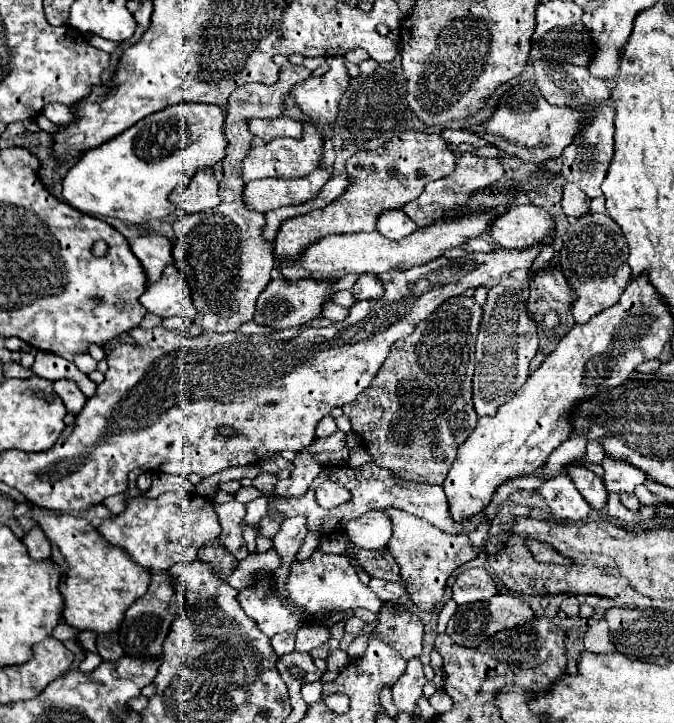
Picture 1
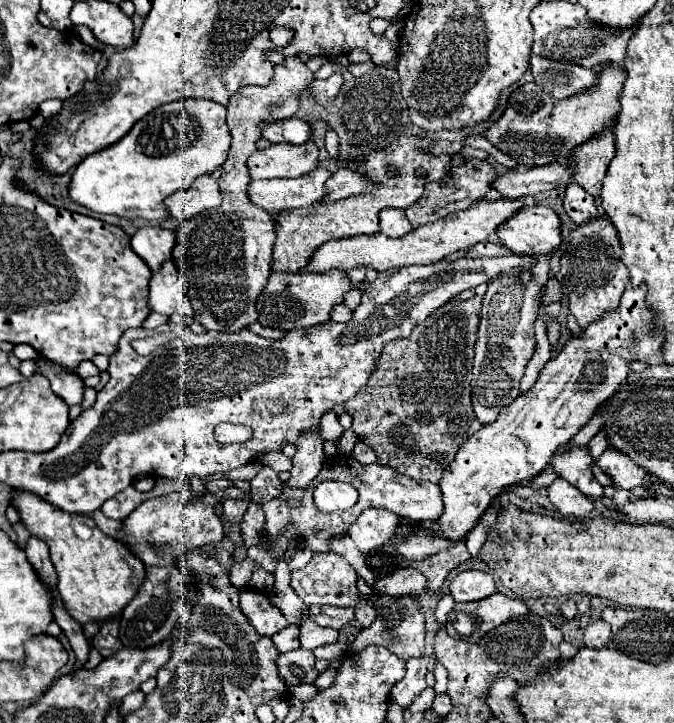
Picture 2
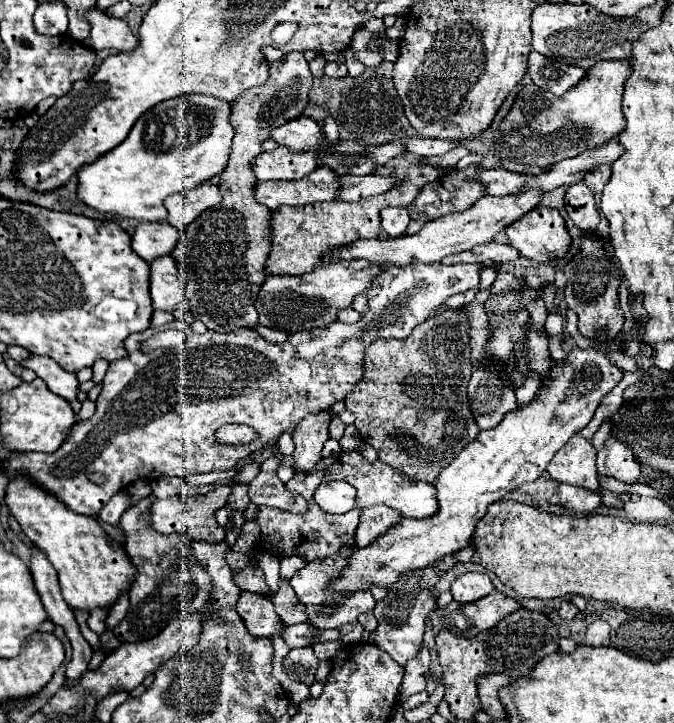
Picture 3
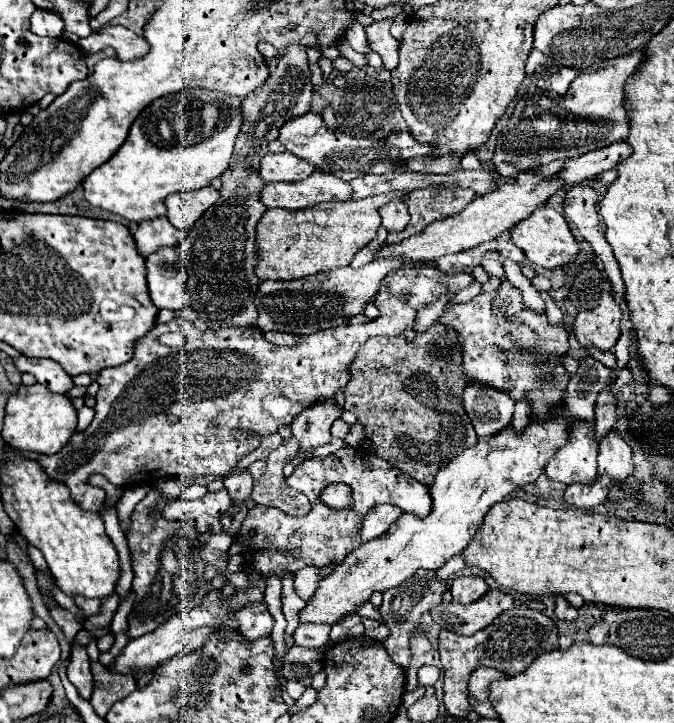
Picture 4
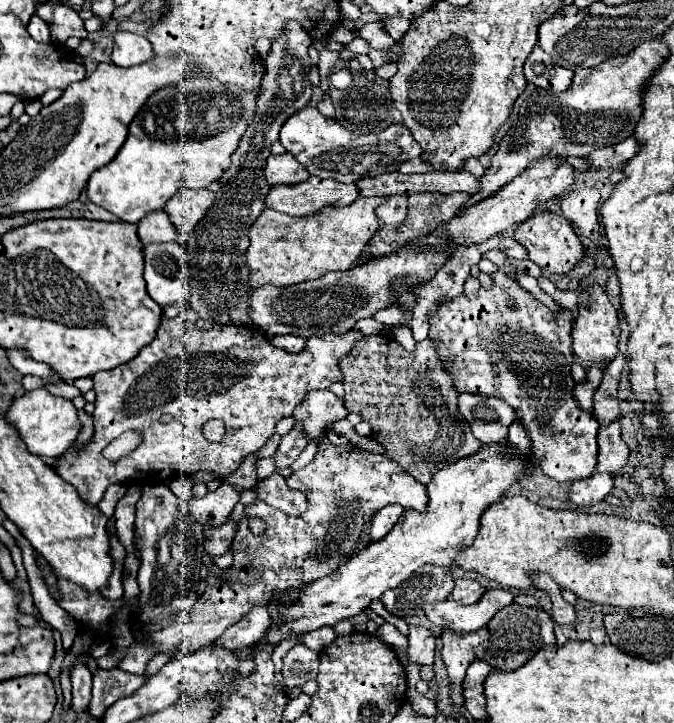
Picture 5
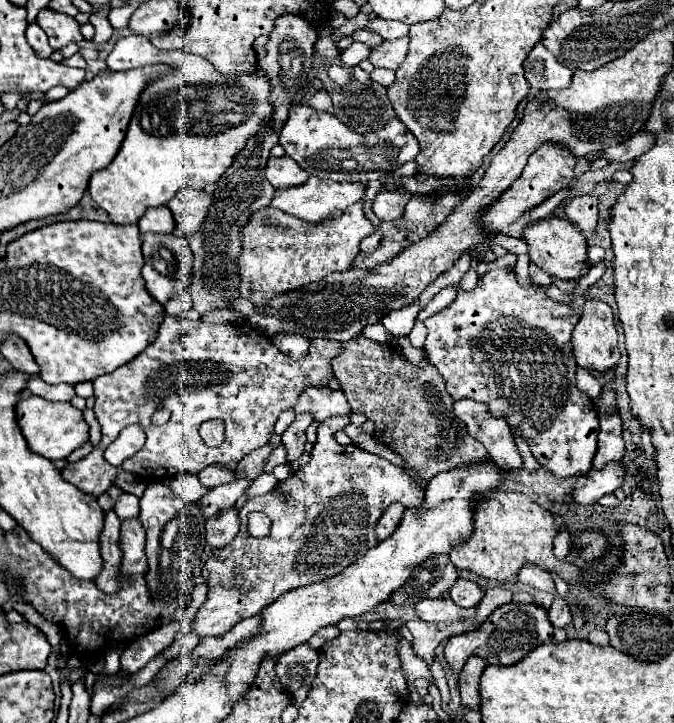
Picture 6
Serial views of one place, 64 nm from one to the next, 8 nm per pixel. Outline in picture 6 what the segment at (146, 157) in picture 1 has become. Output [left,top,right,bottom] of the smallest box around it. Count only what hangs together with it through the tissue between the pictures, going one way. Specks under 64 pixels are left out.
[88,36,272,224]

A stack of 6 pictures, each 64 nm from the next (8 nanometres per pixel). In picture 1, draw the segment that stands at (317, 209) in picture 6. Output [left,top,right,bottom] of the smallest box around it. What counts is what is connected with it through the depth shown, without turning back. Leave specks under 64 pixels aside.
[244,168,332,212]

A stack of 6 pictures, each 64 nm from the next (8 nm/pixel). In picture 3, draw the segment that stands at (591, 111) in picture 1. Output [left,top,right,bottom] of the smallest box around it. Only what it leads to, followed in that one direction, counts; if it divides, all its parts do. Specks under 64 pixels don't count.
[528,50,612,192]

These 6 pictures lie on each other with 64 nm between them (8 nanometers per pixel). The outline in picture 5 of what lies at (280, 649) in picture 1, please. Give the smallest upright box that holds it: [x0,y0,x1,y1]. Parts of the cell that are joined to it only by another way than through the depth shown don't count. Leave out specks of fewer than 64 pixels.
[300,628,336,652]

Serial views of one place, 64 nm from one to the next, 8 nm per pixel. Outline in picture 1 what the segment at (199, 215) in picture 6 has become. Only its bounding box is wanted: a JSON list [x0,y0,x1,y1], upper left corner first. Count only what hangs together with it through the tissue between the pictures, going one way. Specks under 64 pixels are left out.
[170,170,218,214]

